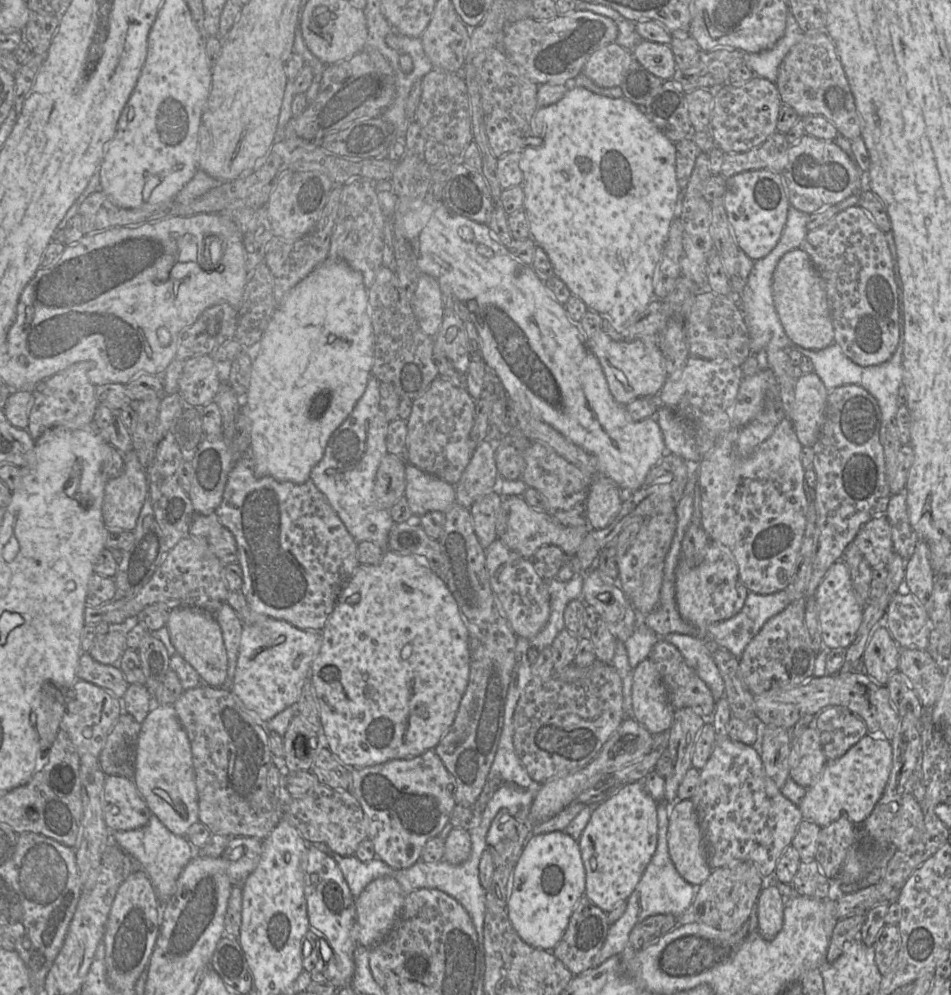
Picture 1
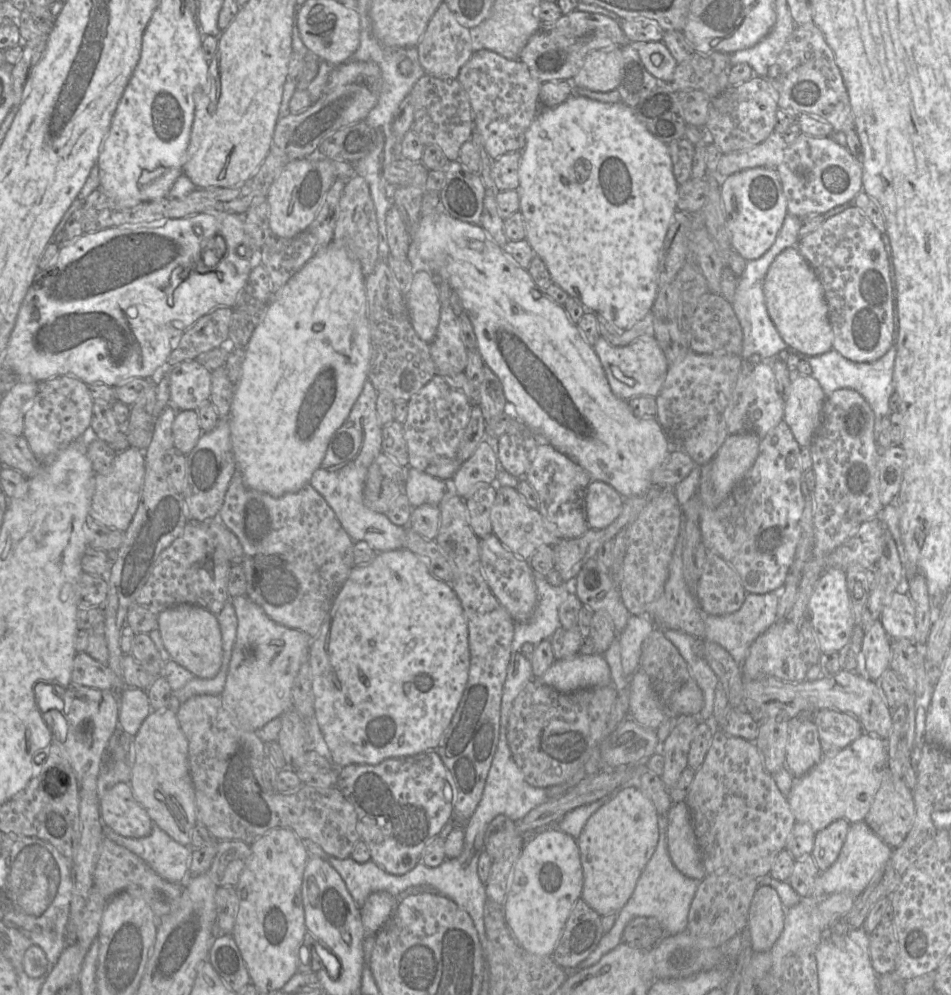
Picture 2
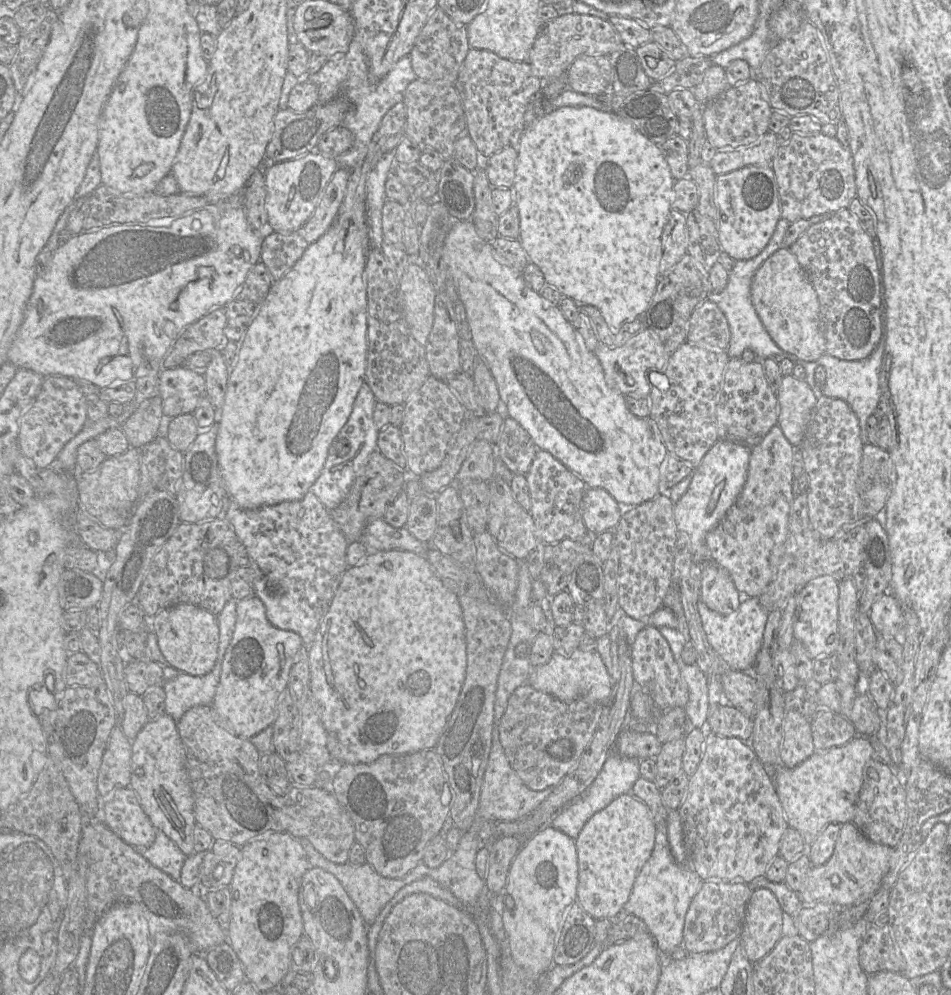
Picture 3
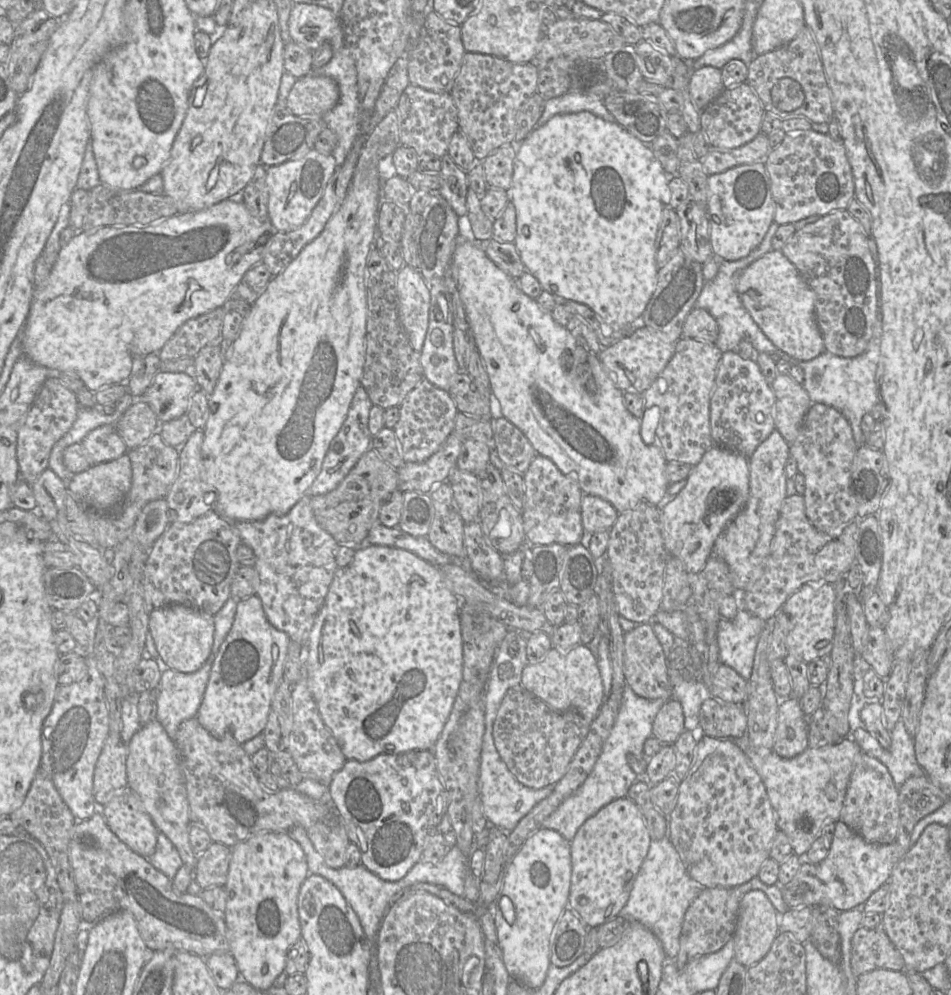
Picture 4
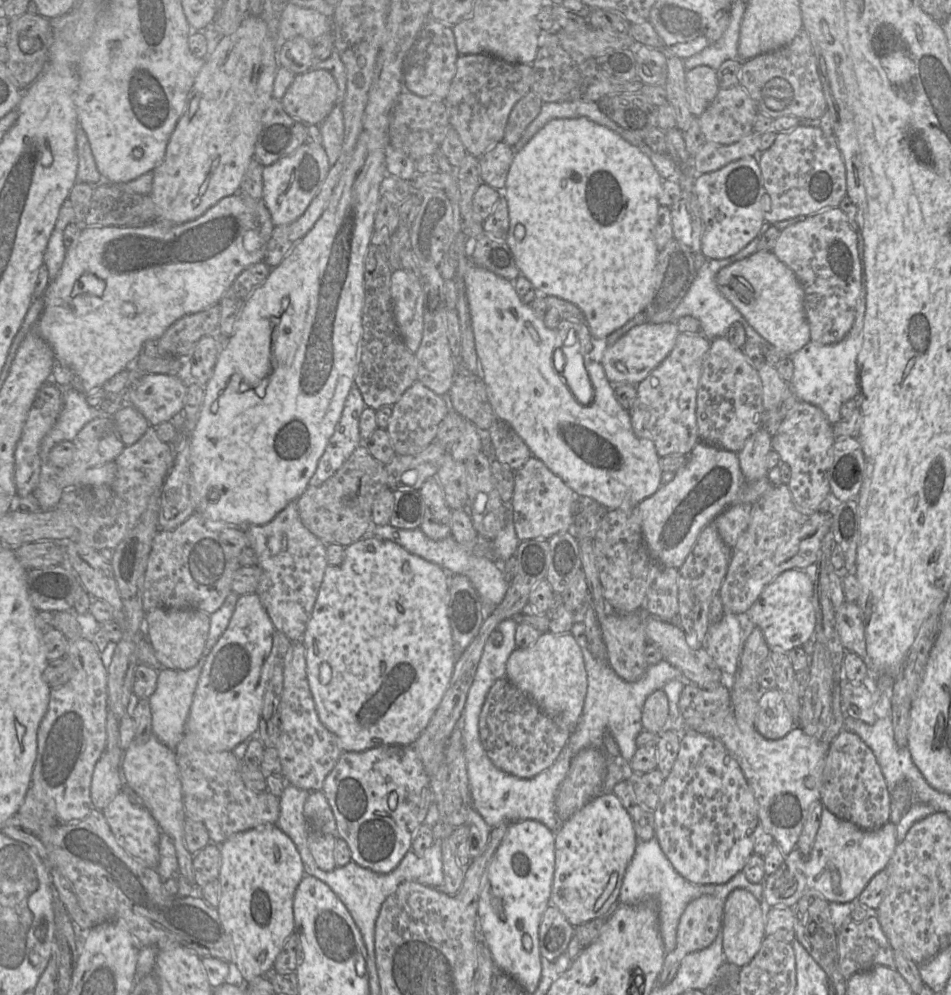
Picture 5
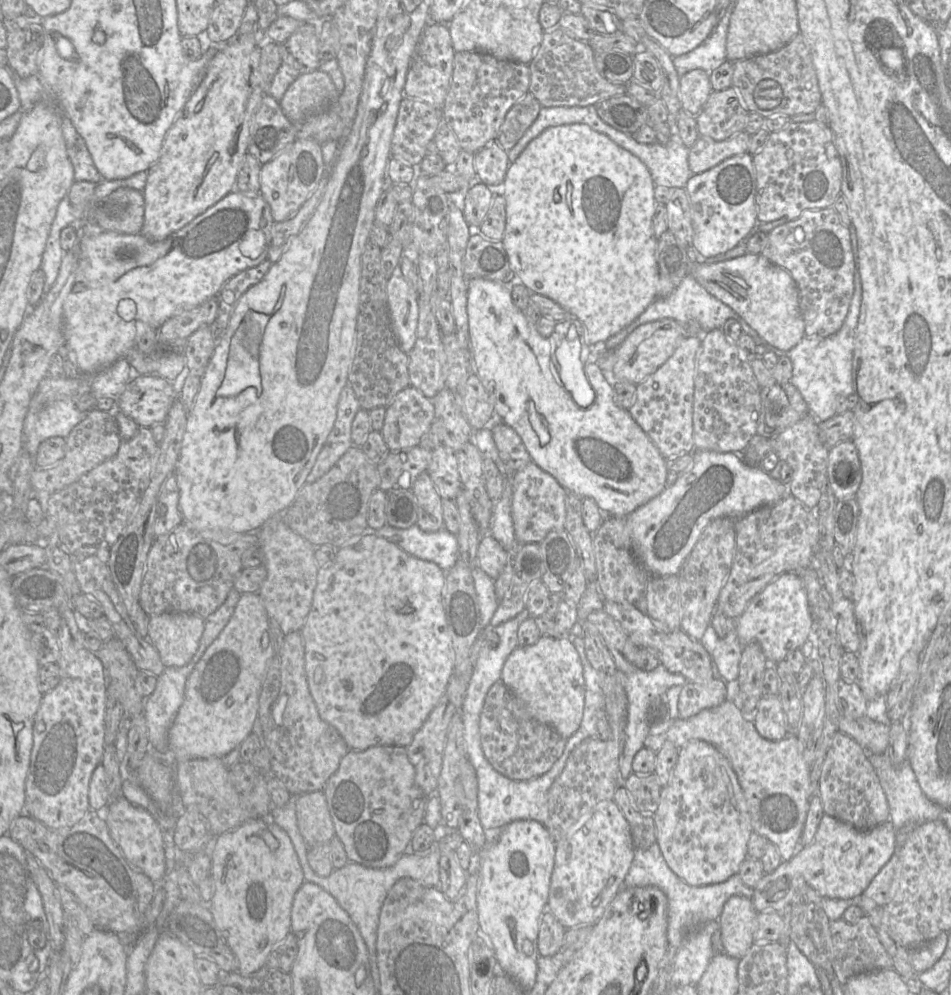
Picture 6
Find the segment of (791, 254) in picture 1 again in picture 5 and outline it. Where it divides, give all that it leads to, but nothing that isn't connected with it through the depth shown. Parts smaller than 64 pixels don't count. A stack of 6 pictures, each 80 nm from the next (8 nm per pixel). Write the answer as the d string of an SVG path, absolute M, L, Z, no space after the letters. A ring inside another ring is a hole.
M769 250L754 254L723 267L716 276L722 295L770 344L790 355L811 341L805 312L805 292L799 279L786 264Z

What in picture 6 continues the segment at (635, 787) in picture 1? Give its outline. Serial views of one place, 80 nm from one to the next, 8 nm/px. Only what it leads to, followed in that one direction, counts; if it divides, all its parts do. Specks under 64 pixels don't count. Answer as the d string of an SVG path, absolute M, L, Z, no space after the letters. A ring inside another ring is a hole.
M613 800L597 804L582 815L555 845L548 910L566 929L594 925L623 887L634 851L630 826L617 804Z

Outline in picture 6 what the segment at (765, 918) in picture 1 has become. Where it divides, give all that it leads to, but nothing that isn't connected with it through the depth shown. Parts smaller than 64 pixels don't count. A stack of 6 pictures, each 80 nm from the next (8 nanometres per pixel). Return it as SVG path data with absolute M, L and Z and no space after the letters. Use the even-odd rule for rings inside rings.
M733 895L726 901L718 918L724 953L738 960L746 955L755 943L758 913L746 896Z

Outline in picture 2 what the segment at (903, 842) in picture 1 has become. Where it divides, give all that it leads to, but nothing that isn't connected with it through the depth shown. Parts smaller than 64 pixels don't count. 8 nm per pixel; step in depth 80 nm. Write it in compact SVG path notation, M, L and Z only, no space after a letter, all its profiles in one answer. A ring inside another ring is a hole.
M887 766L881 768L882 781L875 795L865 823L892 849L898 847L912 828L916 810L912 790L897 775L893 775Z

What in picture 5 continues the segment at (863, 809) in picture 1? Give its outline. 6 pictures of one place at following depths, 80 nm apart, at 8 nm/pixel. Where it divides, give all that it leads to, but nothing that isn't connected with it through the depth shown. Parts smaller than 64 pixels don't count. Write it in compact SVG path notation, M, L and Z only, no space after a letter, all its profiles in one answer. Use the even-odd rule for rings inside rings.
M732 709L719 711L706 718L700 725L693 729L698 733L711 736L723 743L728 752L739 764L748 785L759 806L759 825L770 834L781 852L786 857L797 848L797 842L802 833L809 811L814 802L821 799L822 776L830 743L805 734L801 727L796 726L785 737L778 740L764 738L755 728L742 728Z

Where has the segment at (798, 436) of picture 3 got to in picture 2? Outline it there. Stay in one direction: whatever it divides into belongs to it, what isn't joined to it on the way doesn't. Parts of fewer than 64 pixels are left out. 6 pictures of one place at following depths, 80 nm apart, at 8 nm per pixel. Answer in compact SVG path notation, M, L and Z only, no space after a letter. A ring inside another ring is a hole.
M801 374L791 381L783 419L801 448L810 447L821 422L826 398L821 385L811 375Z

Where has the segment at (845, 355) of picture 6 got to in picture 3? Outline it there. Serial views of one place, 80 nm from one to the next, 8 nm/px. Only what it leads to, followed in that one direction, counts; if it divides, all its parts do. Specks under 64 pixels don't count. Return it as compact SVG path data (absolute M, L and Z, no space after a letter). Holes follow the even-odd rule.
M881 342L875 351L863 360L842 360L829 354L824 354L816 361L803 361L800 364L806 371L805 381L812 388L817 398L826 396L844 400L856 414L862 435L866 429L866 423L869 416L873 415L879 403L882 401L881 376L885 351L883 342ZM817 367L822 367L825 371L823 381L818 382L815 379Z

